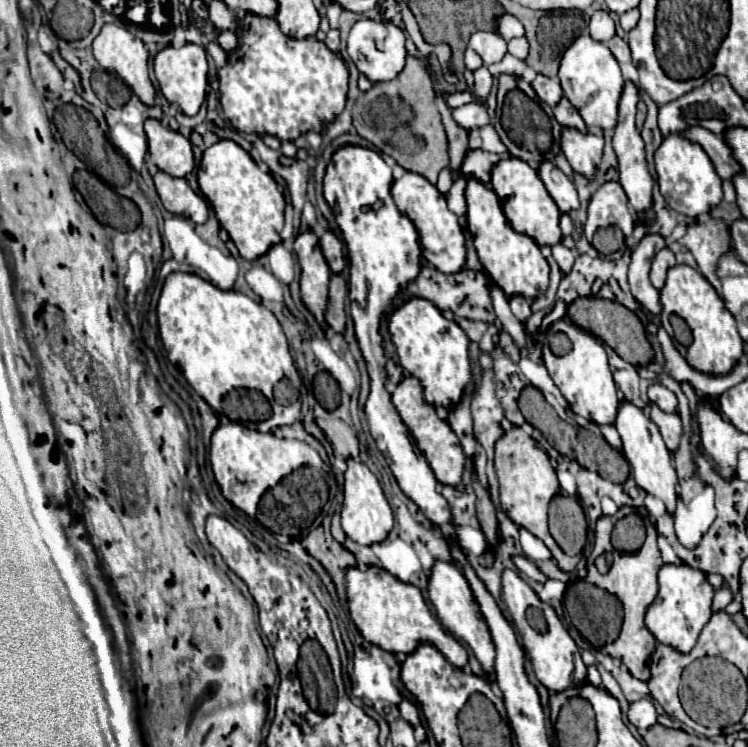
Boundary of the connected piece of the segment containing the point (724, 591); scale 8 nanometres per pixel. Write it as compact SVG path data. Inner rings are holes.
M724 581L720 589L716 589L716 595L714 595L714 605L712 609L718 611L718 609L724 609L728 603L732 601L732 591L730 591L730 585Z

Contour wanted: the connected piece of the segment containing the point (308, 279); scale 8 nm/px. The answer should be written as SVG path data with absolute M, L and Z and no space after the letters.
M312 229L302 231L296 237L294 253L298 255L302 277L300 277L300 289L302 289L302 301L304 305L314 313L316 321L326 329L324 311L328 301L328 283L330 283L330 267L322 255L318 235Z

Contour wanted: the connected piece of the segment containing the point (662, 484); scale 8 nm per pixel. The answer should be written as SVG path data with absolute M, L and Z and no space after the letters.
M622 401L618 407L618 415L616 415L616 429L624 441L622 451L626 461L630 463L630 471L634 481L650 495L660 497L666 503L668 513L674 513L676 509L676 471L668 453L668 447L662 441L662 435L656 427L656 423L644 415L644 411L636 405L632 405L630 401Z

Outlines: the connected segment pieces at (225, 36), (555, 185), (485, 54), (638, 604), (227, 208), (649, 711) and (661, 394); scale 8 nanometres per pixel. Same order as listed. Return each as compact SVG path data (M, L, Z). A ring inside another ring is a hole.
M222 31L216 41L218 41L218 45L220 45L224 51L232 51L232 49L238 45L238 37L236 37L234 31Z
M548 159L540 161L538 165L538 177L546 185L550 197L556 201L560 211L568 213L570 209L578 209L578 195L574 183Z
M476 31L470 37L468 47L472 47L482 57L482 61L486 65L498 63L506 55L506 41L502 37L498 37L496 33L490 33L490 31Z
M646 521L646 541L644 541L644 545L642 545L640 551L630 553L630 555L614 553L614 561L612 561L610 571L606 575L600 575L596 571L596 567L590 563L588 565L588 575L586 575L588 583L606 589L608 593L616 595L622 601L622 605L624 605L624 625L622 625L620 637L612 645L608 645L604 651L610 657L620 659L628 667L628 671L636 679L640 679L640 681L648 681L650 679L648 661L650 661L650 655L654 653L656 639L654 639L654 635L644 625L644 613L646 613L646 609L652 605L652 601L658 595L656 575L658 575L658 571L660 571L662 565L664 565L664 561L660 557L658 545L656 545L656 527L650 521Z
M218 141L204 151L198 185L212 203L212 209L220 225L228 231L236 243L240 255L248 261L262 257L272 245L280 243L280 231L284 227L284 195L270 173L260 171L256 161L234 141Z
M640 699L640 701L636 701L636 703L630 703L628 721L630 721L636 729L644 731L644 729L656 725L656 723L658 723L656 717L658 717L658 715L656 715L656 709L654 709L652 701L648 701L648 699Z
M660 383L650 385L648 397L650 397L652 403L656 403L656 405L658 405L662 411L666 411L666 413L676 413L676 409L678 409L676 395L674 395L670 389L666 389L664 385L660 385Z

